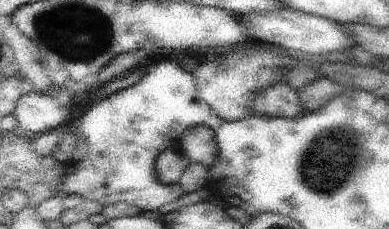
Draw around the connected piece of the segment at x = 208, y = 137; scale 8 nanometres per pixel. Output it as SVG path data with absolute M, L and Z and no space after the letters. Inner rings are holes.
M204 124L186 130L181 137L180 146L192 162L200 162L208 167L218 157L215 133Z

